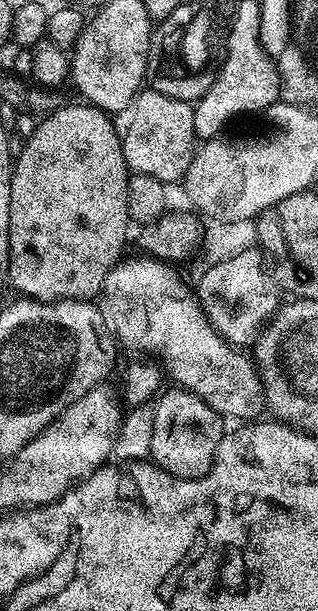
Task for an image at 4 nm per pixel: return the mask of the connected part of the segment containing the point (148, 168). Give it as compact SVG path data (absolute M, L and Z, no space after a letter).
M152 89L140 90L130 108L131 120L122 132L123 152L128 168L134 174L157 177L157 181L174 185L191 168L197 150L197 136L193 129L194 106L173 100Z

